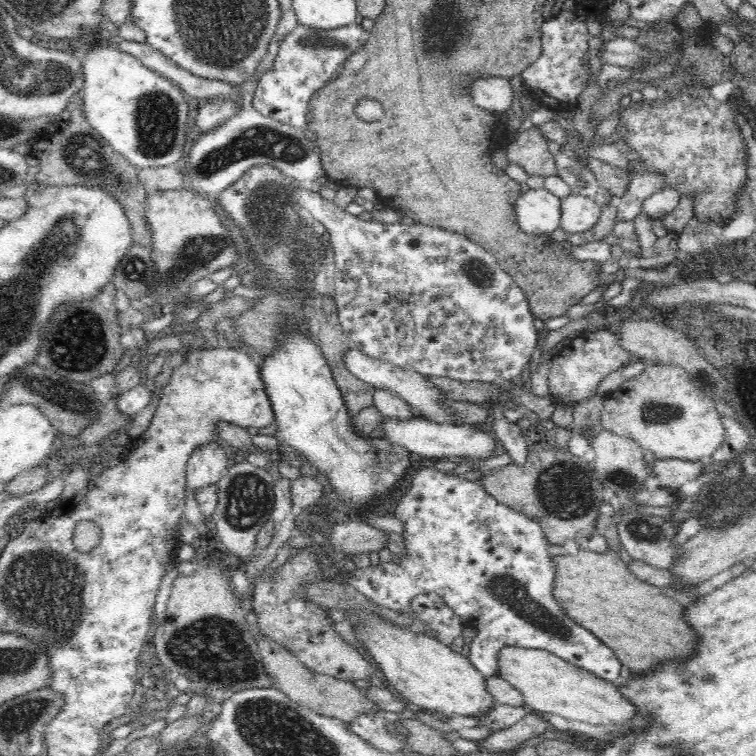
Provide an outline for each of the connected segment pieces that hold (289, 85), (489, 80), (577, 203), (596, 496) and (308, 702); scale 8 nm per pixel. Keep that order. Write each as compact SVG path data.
M356 23L325 32L298 24L288 36L284 36L274 66L258 79L252 105L260 114L304 131L311 96L340 74L345 58L363 47L368 37L368 29Z
M486 75L472 81L469 93L476 106L494 113L506 113L513 105L514 92L507 78Z
M570 193L561 199L560 228L566 233L583 233L596 226L601 206L592 198Z
M547 441L528 446L525 464L512 461L486 472L479 482L495 500L535 520L546 540L558 545L582 537L590 538L595 532L599 508L607 502L609 494L593 465L568 450L553 448Z
M262 634L261 636L262 638L257 641L257 644L260 659L266 667L266 673L270 675L270 681L274 683L274 687L288 695L290 700L299 705L307 706L318 714L337 718L346 723L352 722L363 712L380 710L380 708L377 708L377 704L368 700L365 697L365 692L356 687L353 682L312 672L284 646L278 645Z

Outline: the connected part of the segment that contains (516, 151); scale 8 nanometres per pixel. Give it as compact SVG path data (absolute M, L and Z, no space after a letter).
M530 127L518 133L506 148L506 158L510 164L517 164L529 176L554 176L557 174L555 157L546 145L538 127Z

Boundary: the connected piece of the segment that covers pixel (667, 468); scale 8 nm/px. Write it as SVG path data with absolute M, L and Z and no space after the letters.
M655 459L651 464L651 474L658 478L662 488L674 491L685 482L696 480L705 469L705 461L688 461L684 459Z

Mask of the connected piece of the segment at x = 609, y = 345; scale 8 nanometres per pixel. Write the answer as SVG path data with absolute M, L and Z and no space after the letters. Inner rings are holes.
M592 329L583 335L573 336L568 343L564 343L562 350L552 358L553 364L549 370L548 385L549 395L554 397L552 401L574 405L589 400L596 395L596 389L603 378L628 365L631 355L617 338L618 335L606 329Z

